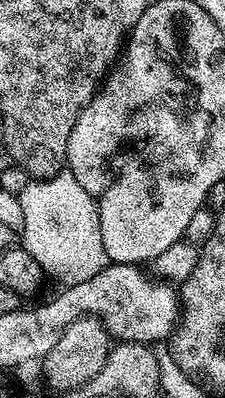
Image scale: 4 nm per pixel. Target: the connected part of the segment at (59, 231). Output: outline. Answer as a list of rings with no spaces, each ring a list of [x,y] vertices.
[[[61,172],[55,174],[52,178],[41,178],[32,180],[26,185],[25,190],[19,194],[20,203],[22,204],[22,245],[26,252],[30,252],[30,256],[34,256],[34,260],[38,260],[38,264],[44,269],[45,275],[49,277],[58,276],[62,284],[73,286],[82,280],[90,280],[90,276],[98,276],[98,272],[102,272],[110,265],[108,253],[106,252],[106,244],[102,244],[102,224],[100,223],[100,207],[97,199],[90,196],[90,192],[86,192],[86,188],[82,188],[82,184],[78,184],[78,180],[70,172]]]

